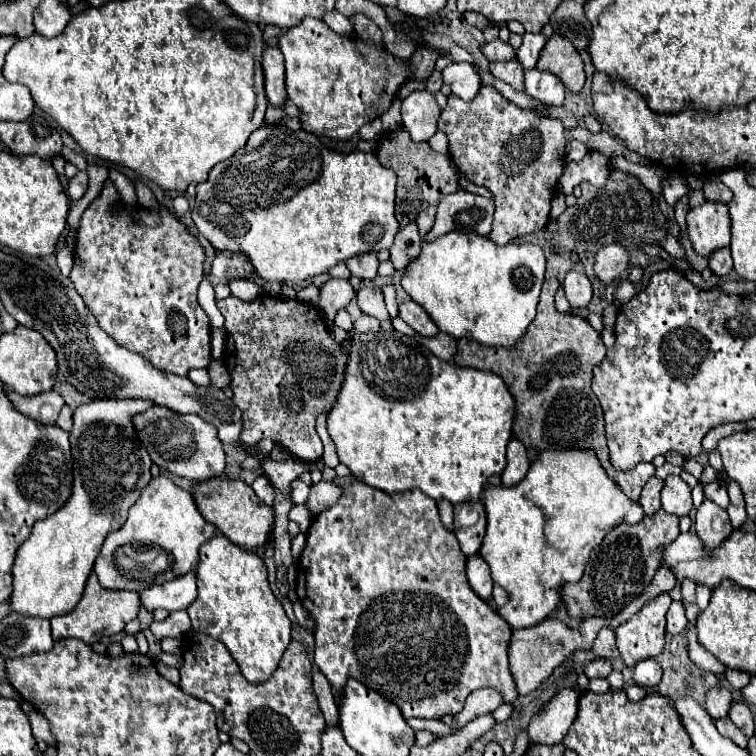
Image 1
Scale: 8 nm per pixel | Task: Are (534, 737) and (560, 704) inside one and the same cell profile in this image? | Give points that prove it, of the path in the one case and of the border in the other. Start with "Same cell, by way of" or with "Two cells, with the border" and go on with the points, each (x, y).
Same cell, by way of (548, 722)

